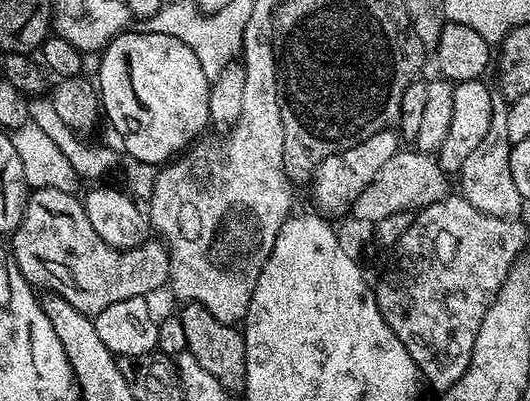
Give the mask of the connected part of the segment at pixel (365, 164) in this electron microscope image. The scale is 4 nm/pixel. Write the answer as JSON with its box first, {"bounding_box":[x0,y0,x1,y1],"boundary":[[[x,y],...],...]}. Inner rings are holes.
{"bounding_box":[311,129,399,219],"boundary":[[[384,129],[371,135],[371,139],[363,139],[363,143],[359,143],[355,147],[344,149],[323,159],[323,163],[317,168],[311,182],[313,197],[317,200],[318,207],[322,209],[318,210],[329,219],[343,216],[348,209],[350,212],[356,206],[359,195],[363,195],[363,191],[367,191],[371,179],[375,179],[375,175],[379,175],[383,163],[387,163],[387,159],[391,159],[398,153],[397,141],[399,142],[399,137],[393,129]]]}

